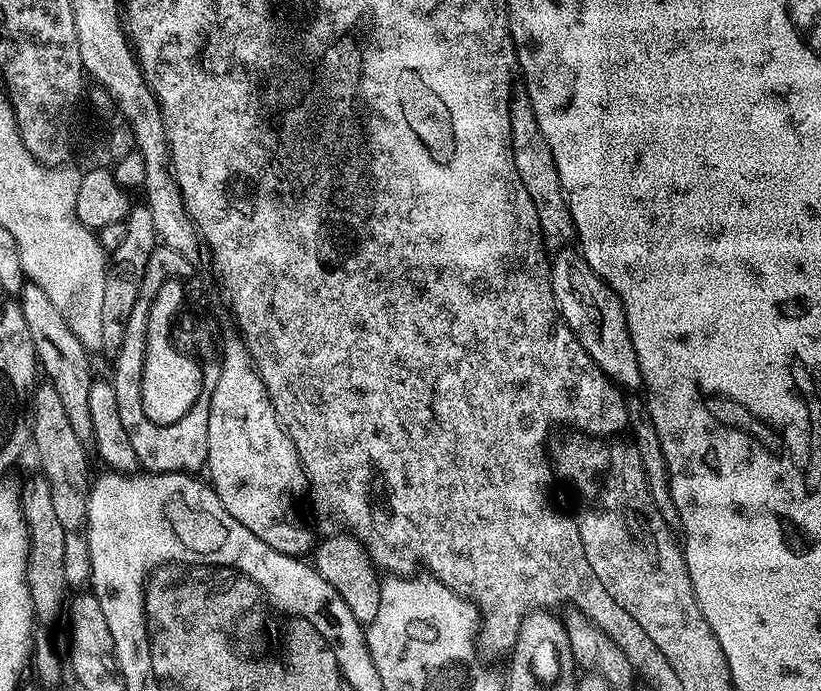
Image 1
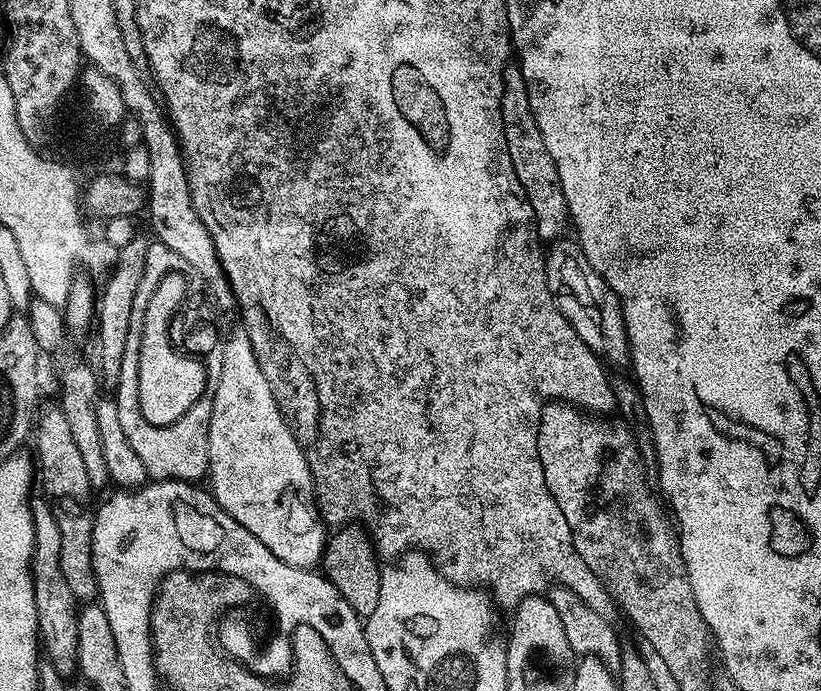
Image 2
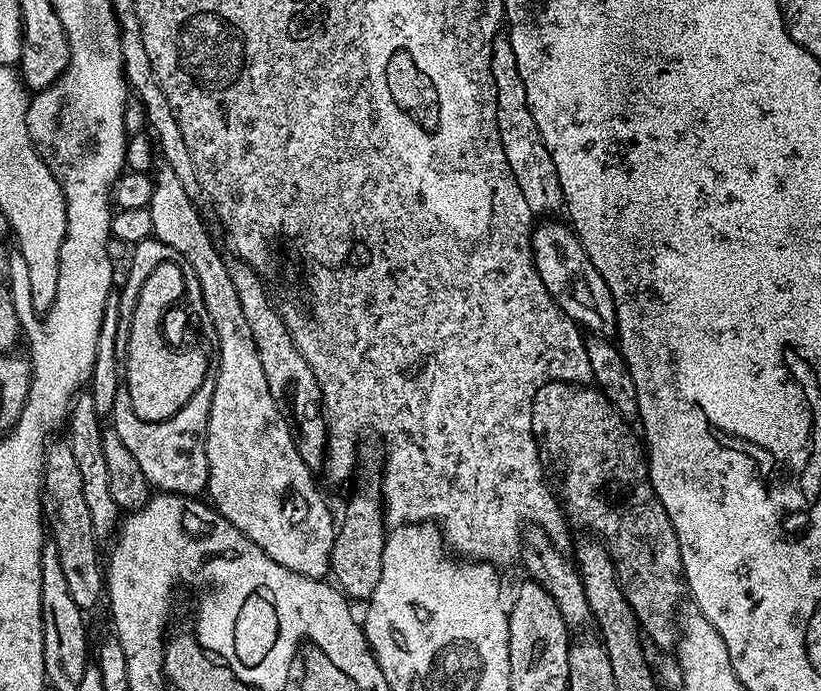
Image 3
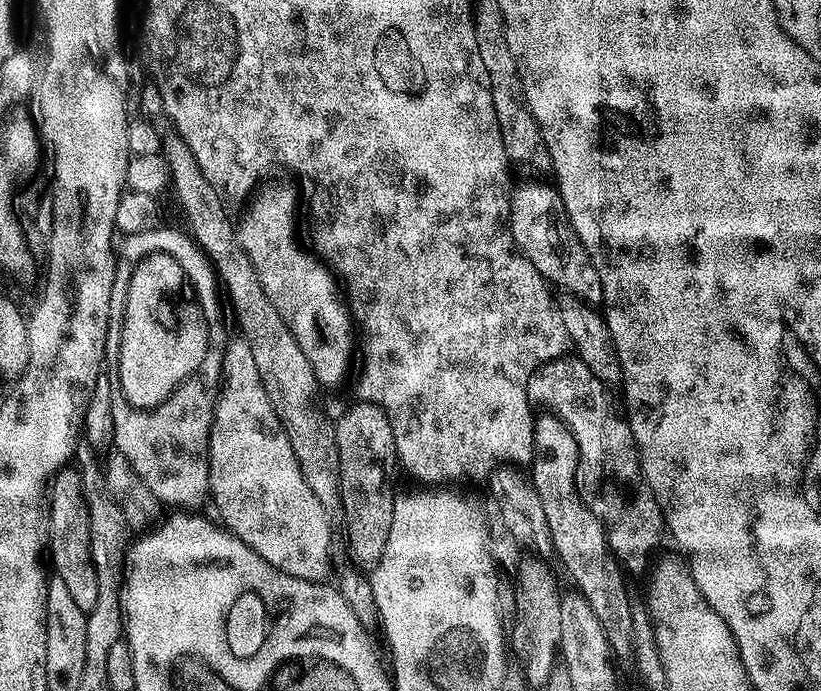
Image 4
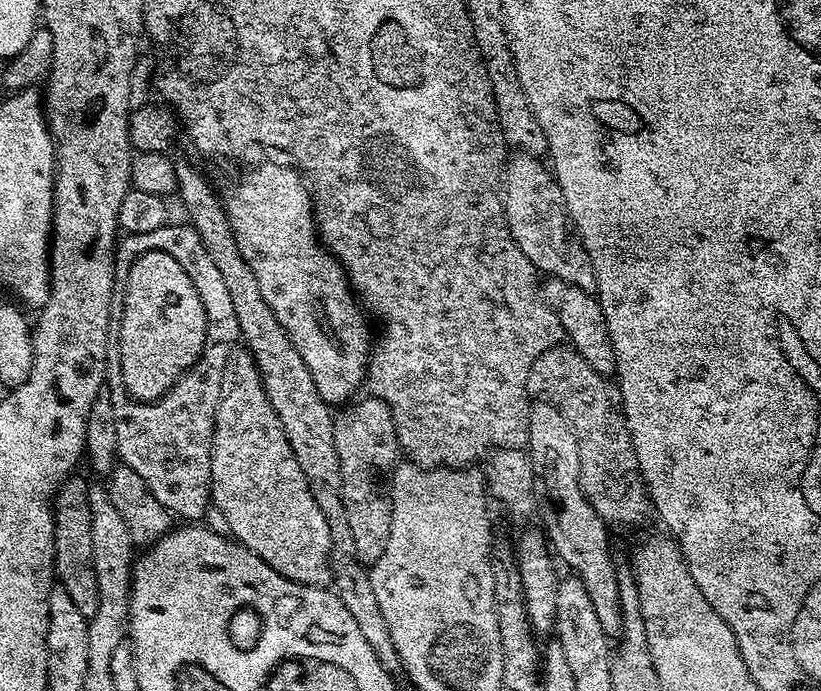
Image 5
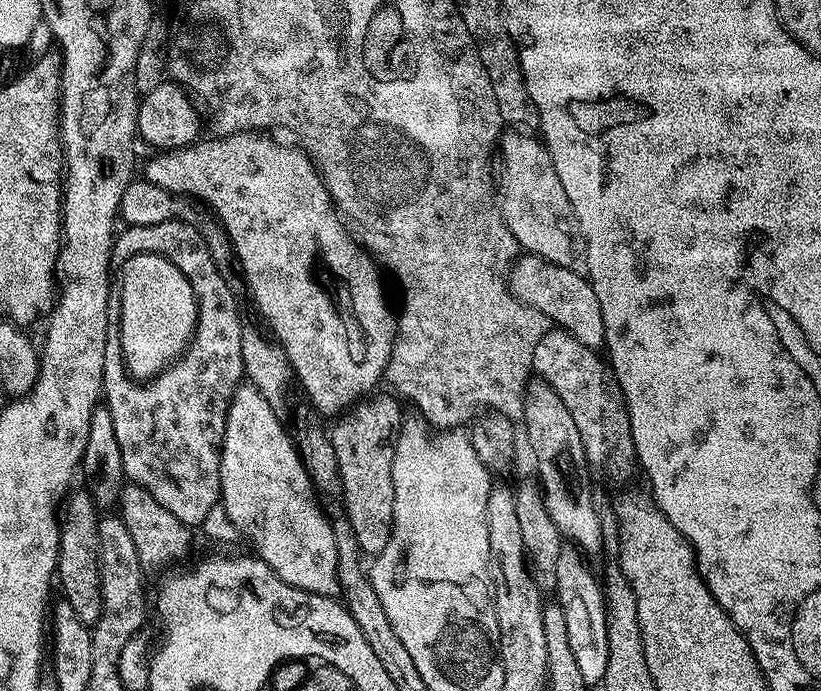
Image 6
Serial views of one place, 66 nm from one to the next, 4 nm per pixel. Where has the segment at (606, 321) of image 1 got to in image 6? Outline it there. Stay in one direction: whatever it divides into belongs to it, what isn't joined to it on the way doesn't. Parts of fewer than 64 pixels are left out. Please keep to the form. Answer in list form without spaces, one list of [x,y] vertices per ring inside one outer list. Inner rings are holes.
[[[505,131],[498,145],[498,164],[504,167],[498,172],[498,203],[517,245],[525,253],[540,256],[546,262],[554,262],[566,270],[587,273],[582,240],[576,233],[576,215],[570,206],[570,198],[566,198],[566,190],[562,190],[558,170],[554,170],[546,145],[535,135]]]

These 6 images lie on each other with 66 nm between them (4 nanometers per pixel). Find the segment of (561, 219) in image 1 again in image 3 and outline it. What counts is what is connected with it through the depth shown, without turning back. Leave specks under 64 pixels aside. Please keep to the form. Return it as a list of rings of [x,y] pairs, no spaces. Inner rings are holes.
[[[497,34],[492,39],[490,70],[494,74],[498,134],[502,138],[502,150],[506,150],[506,162],[510,162],[510,170],[533,213],[555,213],[552,211],[556,207],[559,209],[564,202],[562,186],[558,182],[558,170],[554,170],[554,158],[542,142],[534,114],[530,114],[530,106],[526,102],[526,86],[522,86],[522,74],[518,74],[518,62],[507,35]]]

